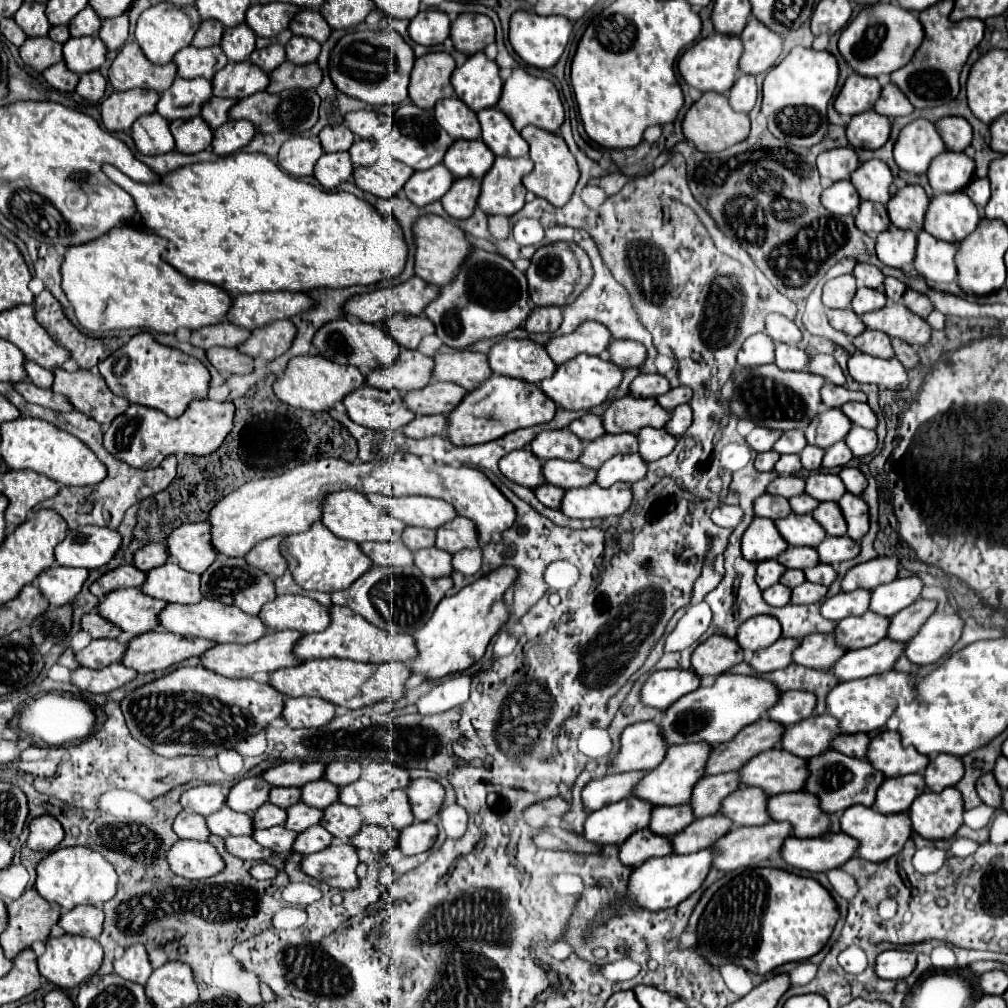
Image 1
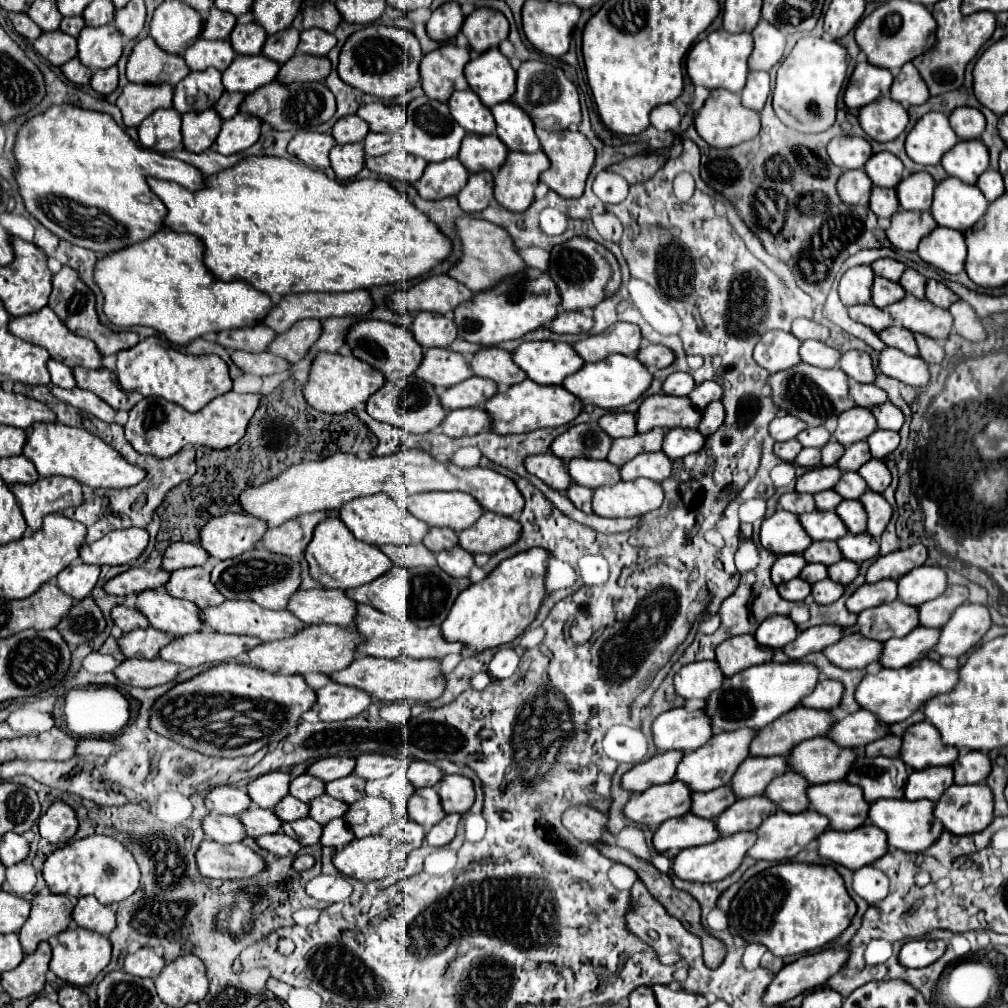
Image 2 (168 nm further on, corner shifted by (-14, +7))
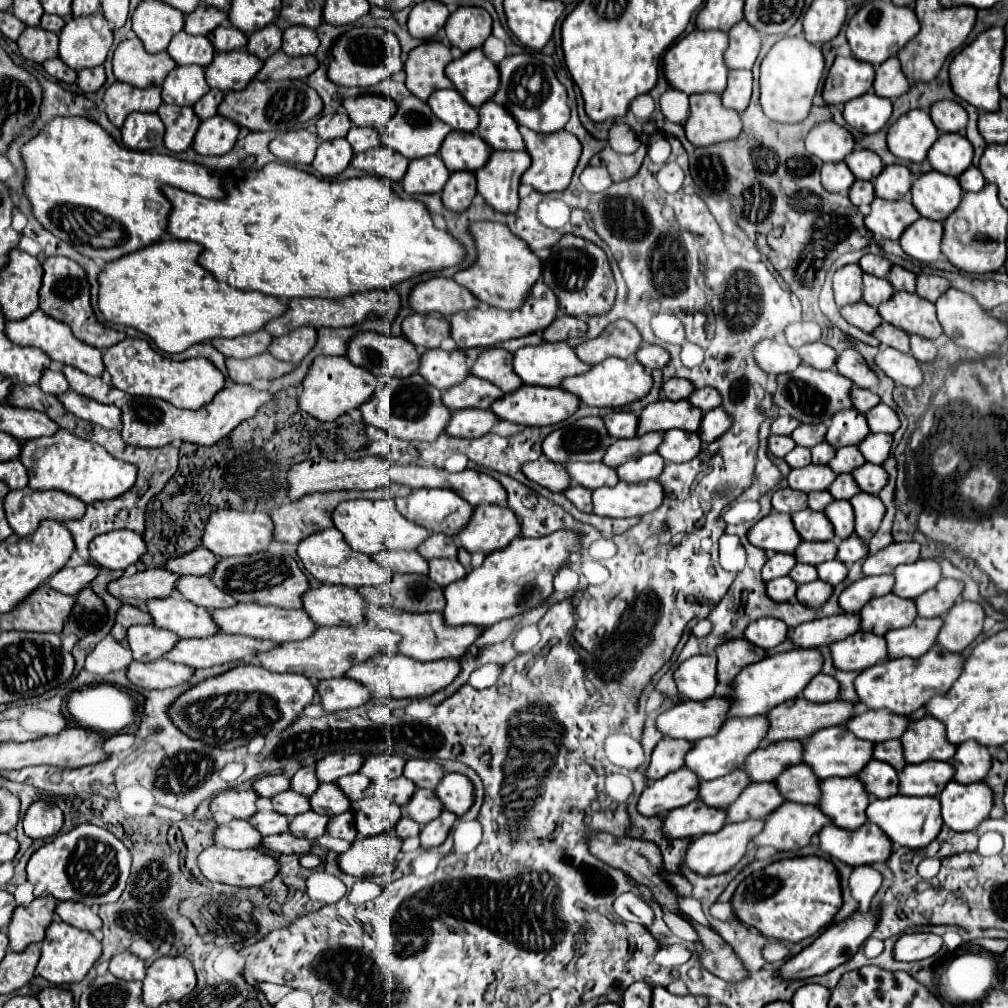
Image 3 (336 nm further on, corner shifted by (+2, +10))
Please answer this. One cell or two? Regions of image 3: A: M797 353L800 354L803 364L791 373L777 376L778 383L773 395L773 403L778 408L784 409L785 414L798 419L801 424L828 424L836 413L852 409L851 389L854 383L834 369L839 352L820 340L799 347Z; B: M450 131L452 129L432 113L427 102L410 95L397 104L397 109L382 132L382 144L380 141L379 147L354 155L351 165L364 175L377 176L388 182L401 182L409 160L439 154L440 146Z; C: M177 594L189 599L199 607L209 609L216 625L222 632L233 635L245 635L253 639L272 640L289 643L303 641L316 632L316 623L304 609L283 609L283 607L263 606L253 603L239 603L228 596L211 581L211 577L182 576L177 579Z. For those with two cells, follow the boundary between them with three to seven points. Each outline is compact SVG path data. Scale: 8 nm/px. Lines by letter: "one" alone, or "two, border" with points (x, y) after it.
A: two, border (803, 364), (808, 364), (817, 369), (833, 369)
B: two, border (380, 144), (387, 145), (409, 159)
C: two, border (237, 602), (234, 606), (209, 610)

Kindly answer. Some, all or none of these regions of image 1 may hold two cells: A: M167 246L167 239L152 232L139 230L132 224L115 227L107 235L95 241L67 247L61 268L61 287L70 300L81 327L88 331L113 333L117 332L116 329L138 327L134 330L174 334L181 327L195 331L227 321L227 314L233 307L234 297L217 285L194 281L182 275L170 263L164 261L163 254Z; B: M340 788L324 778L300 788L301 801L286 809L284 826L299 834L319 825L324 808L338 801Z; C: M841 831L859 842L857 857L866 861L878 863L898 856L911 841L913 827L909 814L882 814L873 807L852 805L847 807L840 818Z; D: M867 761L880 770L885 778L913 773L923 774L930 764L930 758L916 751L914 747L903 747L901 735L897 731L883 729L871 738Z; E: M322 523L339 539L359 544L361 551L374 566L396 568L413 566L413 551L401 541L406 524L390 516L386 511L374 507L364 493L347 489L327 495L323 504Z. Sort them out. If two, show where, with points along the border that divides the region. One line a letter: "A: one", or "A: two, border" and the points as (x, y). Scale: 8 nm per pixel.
A: one
B: two, border (301, 801), (312, 806), (322, 810)
C: one
D: one
E: two, border (400, 540), (365, 540), (359, 544)

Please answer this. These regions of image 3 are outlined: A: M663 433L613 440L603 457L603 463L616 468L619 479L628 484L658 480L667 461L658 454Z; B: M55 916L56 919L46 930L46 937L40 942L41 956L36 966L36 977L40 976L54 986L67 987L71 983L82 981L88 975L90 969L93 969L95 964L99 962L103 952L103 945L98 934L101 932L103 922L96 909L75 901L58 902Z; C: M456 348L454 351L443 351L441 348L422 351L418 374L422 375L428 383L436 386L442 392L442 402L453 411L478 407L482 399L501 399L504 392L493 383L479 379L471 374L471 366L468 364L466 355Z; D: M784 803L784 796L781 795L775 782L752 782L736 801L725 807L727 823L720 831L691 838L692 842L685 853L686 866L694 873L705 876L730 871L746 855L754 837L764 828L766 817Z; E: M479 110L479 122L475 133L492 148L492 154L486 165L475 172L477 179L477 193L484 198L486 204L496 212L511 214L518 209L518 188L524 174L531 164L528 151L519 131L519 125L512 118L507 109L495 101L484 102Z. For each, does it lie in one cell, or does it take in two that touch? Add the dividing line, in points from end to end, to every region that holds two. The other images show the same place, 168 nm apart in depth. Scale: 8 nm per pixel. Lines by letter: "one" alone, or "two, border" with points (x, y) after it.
A: two, border (656, 452), (630, 458), (616, 468)
B: two, border (56, 919), (58, 918), (97, 935)
C: two, border (471, 374), (456, 384), (442, 392)
D: two, border (764, 820), (757, 818), (727, 822)
E: two, border (493, 150), (509, 149), (524, 150)

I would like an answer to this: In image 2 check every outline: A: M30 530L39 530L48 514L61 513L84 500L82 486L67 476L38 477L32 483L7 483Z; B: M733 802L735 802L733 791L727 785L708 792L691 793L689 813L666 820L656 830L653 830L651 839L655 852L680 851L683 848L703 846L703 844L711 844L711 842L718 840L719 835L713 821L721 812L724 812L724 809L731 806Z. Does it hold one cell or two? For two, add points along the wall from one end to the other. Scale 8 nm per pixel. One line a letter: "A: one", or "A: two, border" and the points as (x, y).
A: one
B: two, border (689, 813), (700, 818), (713, 820)

